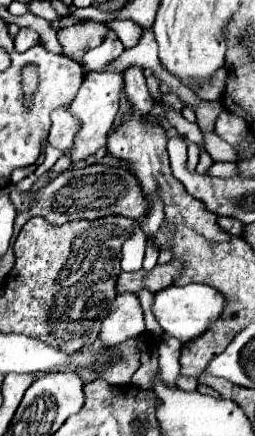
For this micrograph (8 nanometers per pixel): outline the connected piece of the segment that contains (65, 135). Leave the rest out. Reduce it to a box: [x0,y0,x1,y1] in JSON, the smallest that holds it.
[50,110,80,150]

